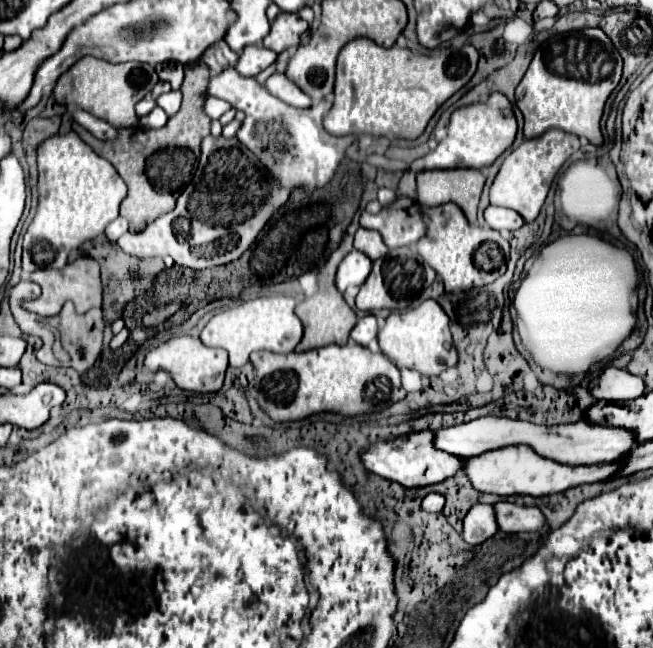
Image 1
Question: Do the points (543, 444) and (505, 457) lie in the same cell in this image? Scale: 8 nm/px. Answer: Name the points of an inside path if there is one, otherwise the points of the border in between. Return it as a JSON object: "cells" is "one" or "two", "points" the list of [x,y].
{"cells":"two","points":[[465,461],[474,456],[481,456],[484,452],[491,452],[513,445],[527,444],[540,456],[560,464],[579,466],[621,462]]}

